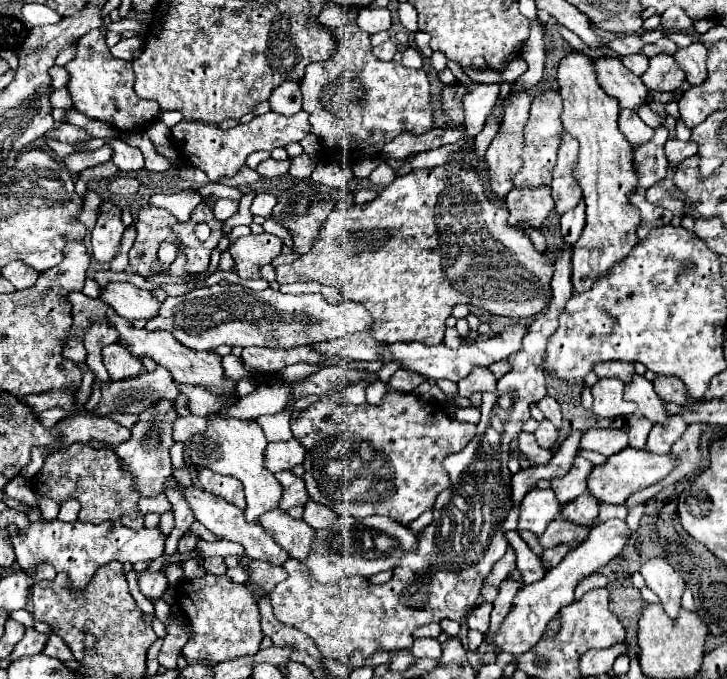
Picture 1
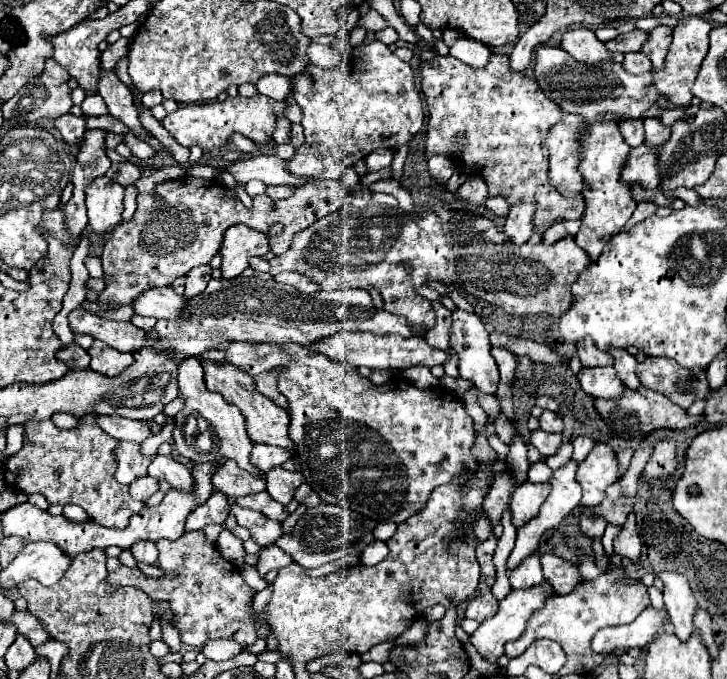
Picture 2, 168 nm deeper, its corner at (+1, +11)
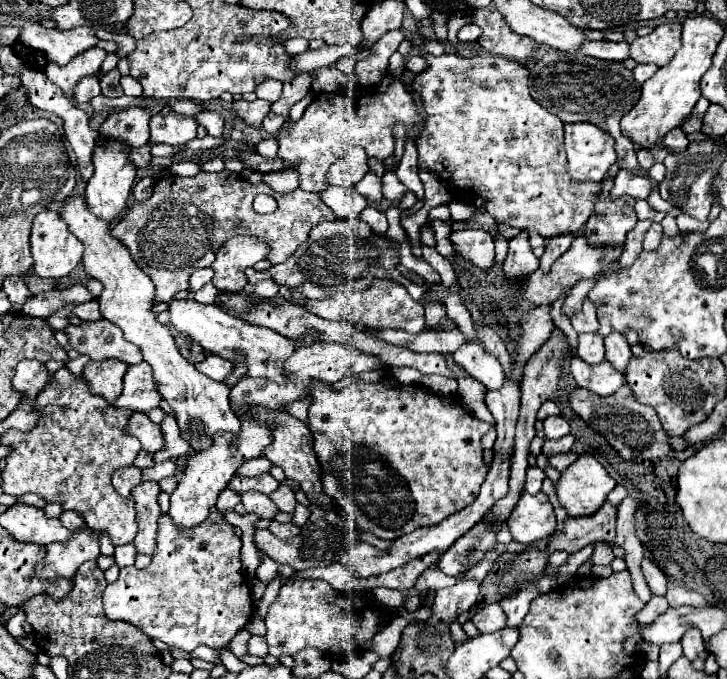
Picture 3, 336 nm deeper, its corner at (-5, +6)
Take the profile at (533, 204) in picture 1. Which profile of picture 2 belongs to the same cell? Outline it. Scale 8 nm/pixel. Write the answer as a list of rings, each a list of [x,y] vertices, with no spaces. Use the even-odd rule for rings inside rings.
[[[516,204],[514,208],[510,208],[510,214],[502,228],[506,240],[510,240],[516,246],[528,242],[528,238],[534,234],[532,216],[534,216],[534,204]]]

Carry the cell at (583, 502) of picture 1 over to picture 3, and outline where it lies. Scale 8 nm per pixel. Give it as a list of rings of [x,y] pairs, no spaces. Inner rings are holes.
[[[596,541],[594,543],[594,553],[592,553],[592,563],[594,565],[610,565],[614,559],[612,547],[604,541]]]

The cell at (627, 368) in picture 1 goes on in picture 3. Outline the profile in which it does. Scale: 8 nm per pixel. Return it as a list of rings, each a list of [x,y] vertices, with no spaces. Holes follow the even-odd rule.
[[[582,333],[578,343],[578,357],[590,365],[604,361],[604,341],[598,333]]]

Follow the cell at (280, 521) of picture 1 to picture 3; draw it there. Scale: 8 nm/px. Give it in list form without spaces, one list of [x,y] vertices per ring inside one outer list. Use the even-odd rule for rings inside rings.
[[[256,491],[244,493],[242,503],[244,503],[248,513],[258,515],[260,519],[274,519],[278,515],[278,509],[276,509],[274,501],[264,493],[256,493]]]

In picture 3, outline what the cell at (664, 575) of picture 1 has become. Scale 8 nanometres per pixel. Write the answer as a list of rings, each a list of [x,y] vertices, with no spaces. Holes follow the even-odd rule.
[[[688,627],[688,631],[684,633],[680,643],[684,649],[684,657],[688,657],[690,661],[694,661],[696,657],[700,657],[704,653],[704,639],[696,627]]]

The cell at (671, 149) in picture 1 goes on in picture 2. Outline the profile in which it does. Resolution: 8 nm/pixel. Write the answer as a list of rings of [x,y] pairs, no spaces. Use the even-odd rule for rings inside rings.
[[[646,144],[628,152],[620,180],[628,186],[642,186],[646,190],[658,186],[658,148],[648,150]]]

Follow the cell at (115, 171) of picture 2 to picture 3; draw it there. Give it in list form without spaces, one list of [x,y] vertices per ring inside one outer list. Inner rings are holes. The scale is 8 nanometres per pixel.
[[[144,145],[144,147],[134,147],[130,153],[128,153],[128,161],[140,169],[140,167],[148,167],[150,165],[150,147]]]

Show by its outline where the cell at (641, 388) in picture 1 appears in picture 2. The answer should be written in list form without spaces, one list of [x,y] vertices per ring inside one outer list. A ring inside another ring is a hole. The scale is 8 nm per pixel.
[[[610,348],[608,354],[614,358],[614,370],[616,370],[616,376],[624,382],[624,386],[628,388],[640,388],[640,380],[636,378],[636,358],[632,354],[628,354],[626,350],[622,348]]]

